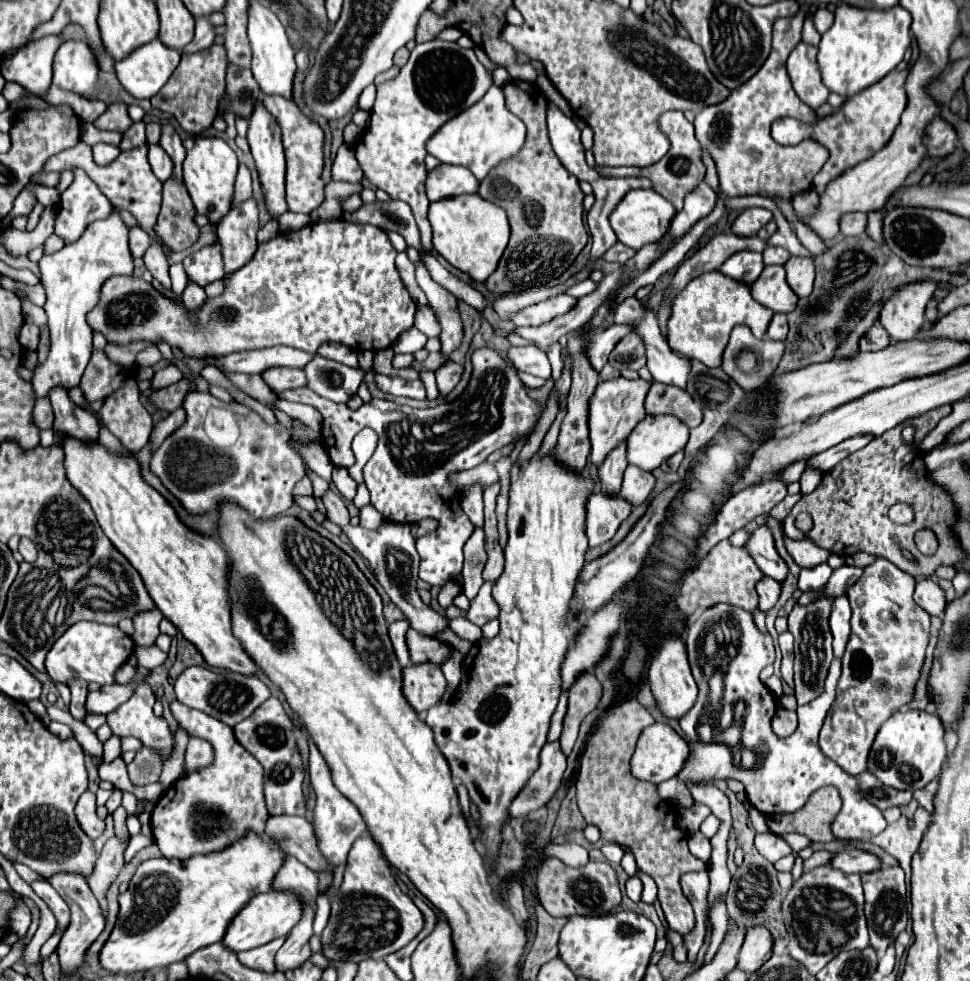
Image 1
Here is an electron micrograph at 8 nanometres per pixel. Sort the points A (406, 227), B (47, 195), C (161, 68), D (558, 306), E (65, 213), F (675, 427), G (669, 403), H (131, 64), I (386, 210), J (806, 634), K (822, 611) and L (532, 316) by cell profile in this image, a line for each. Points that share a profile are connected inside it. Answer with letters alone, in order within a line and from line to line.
A I
B
C H
D L
E
F
G
J K

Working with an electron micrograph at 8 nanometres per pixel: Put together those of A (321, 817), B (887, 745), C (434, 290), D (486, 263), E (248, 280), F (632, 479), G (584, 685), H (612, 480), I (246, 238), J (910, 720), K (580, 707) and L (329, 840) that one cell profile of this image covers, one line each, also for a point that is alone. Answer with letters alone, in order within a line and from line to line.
A L
B J
C
D
E
F
G K
H
I

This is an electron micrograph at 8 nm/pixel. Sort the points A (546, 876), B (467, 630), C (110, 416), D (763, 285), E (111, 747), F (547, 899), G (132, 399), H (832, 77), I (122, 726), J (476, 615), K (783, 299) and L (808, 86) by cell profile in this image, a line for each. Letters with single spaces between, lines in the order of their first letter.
A F
B
C G
D K
E
H
I
J
L

